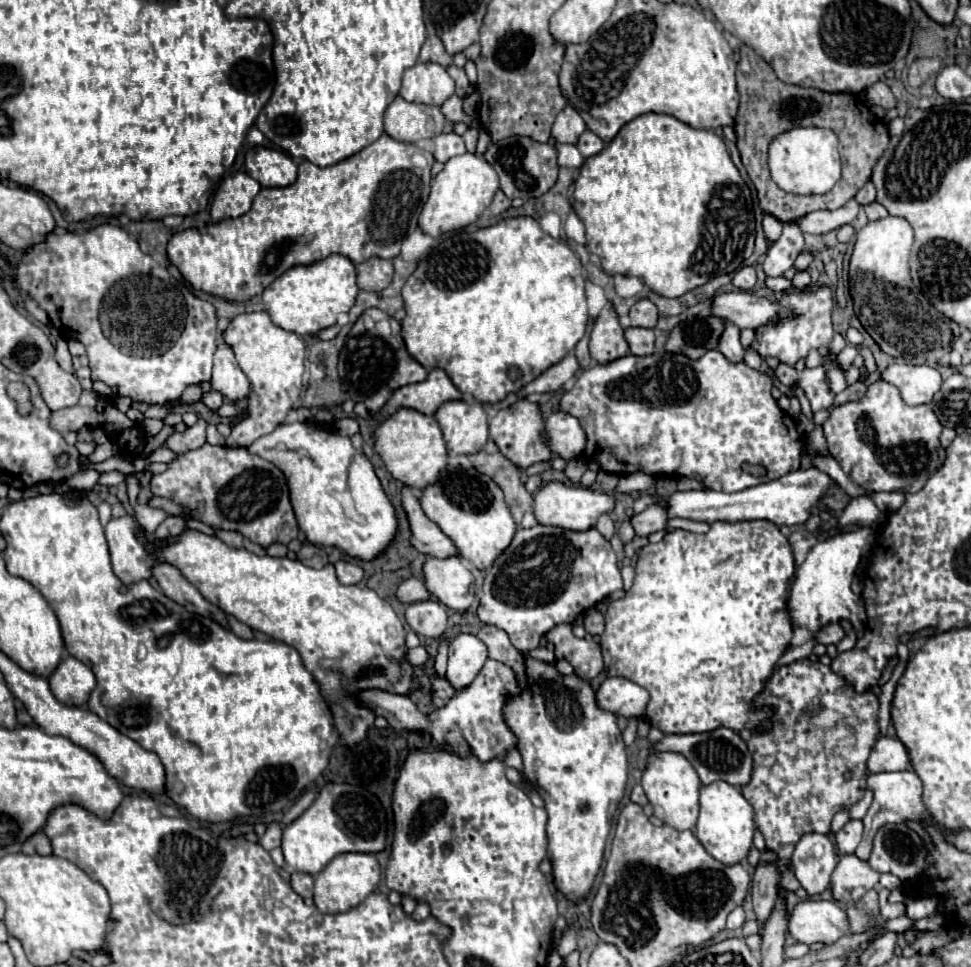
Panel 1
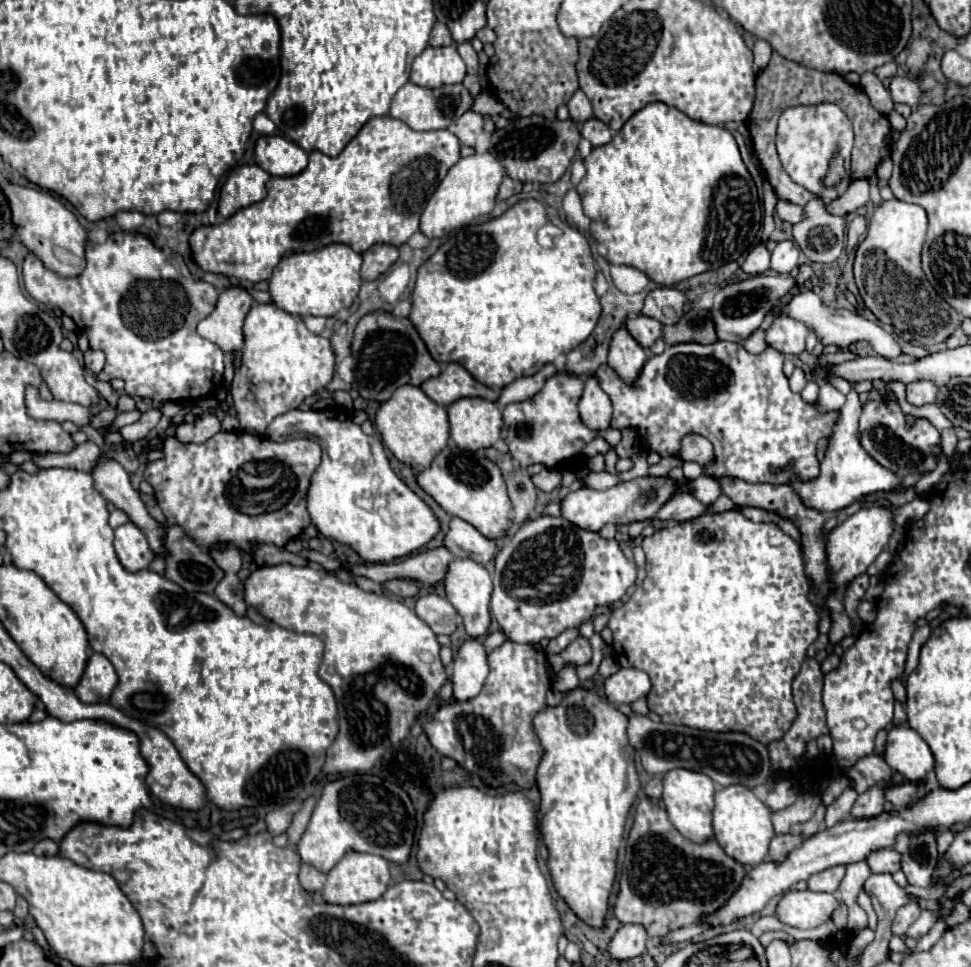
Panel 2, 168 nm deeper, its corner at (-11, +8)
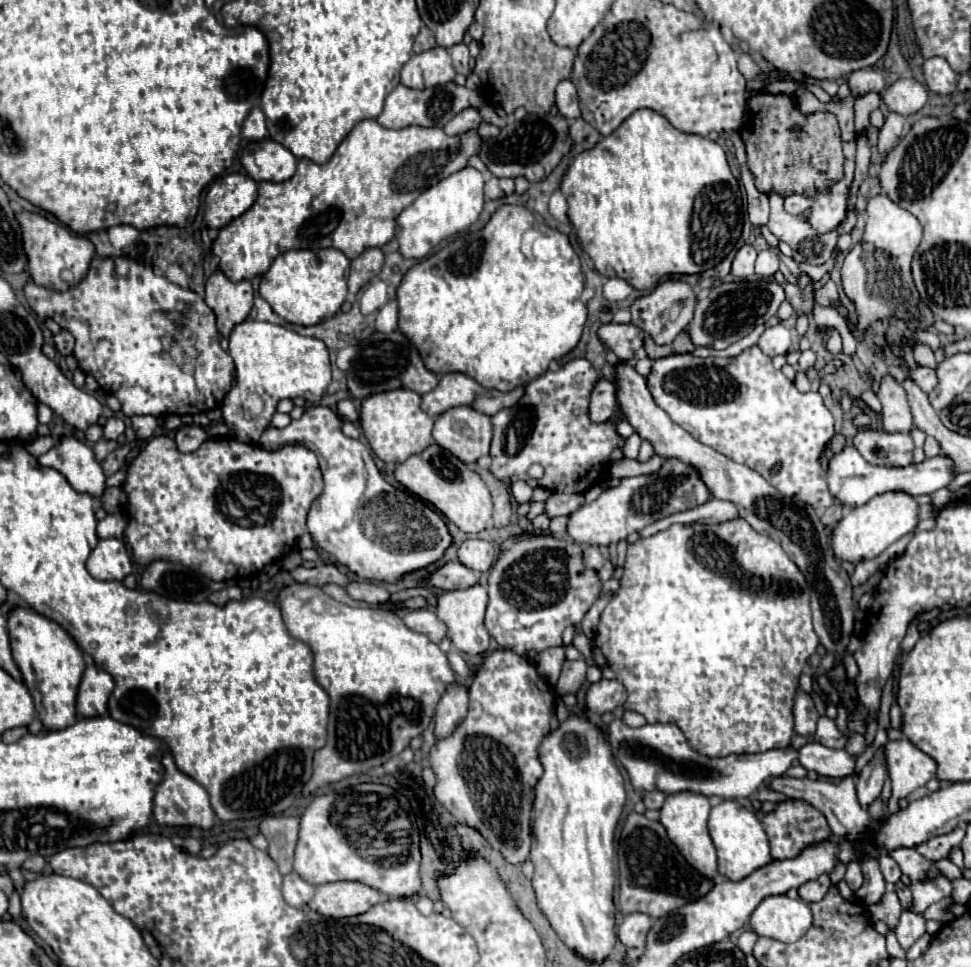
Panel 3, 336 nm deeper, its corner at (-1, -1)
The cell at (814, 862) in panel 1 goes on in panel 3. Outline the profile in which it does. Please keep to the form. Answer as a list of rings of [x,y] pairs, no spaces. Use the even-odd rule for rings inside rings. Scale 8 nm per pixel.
[[[818,877],[818,879],[814,879],[814,881],[806,883],[806,885],[800,885],[798,893],[800,893],[800,897],[804,901],[812,903],[812,901],[822,901],[828,887],[830,887],[830,877]]]

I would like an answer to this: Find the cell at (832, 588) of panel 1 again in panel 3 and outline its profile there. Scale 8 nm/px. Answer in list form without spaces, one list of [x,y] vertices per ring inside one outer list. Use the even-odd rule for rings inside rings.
[[[888,491],[872,497],[868,503],[854,507],[834,529],[832,537],[832,551],[838,559],[858,563],[864,559],[878,557],[888,545],[898,541],[900,537],[912,533],[918,527],[920,511],[918,501],[914,495],[902,493],[902,491]]]

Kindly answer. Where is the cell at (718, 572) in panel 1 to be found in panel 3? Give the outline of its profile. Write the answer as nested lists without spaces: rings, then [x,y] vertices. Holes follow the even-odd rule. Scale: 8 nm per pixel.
[[[734,519],[718,525],[676,523],[670,525],[666,531],[660,531],[648,539],[638,539],[634,545],[630,545],[626,551],[626,565],[620,587],[600,615],[594,645],[600,647],[608,661],[608,667],[616,673],[616,679],[622,681],[628,691],[628,699],[624,705],[626,711],[636,711],[644,715],[648,723],[676,723],[684,731],[692,749],[706,757],[726,757],[730,753],[764,753],[790,745],[790,739],[794,735],[792,707],[798,691],[798,679],[808,657],[818,647],[818,637],[812,629],[808,585],[798,565],[794,565],[794,561],[774,539],[754,531],[744,519]]]

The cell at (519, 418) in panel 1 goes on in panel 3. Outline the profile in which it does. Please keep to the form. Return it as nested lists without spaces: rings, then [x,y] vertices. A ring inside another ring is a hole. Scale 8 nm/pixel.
[[[572,359],[566,365],[562,365],[558,371],[546,371],[542,377],[530,381],[518,405],[512,405],[510,409],[502,409],[496,415],[492,415],[494,435],[490,445],[490,457],[492,457],[490,471],[494,473],[494,477],[506,483],[514,483],[520,479],[526,481],[530,487],[544,487],[552,493],[586,493],[586,489],[590,489],[592,485],[602,483],[612,451],[622,447],[626,439],[616,431],[614,421],[594,423],[588,415],[590,393],[600,379],[602,377],[598,369],[594,369],[590,361]],[[532,463],[540,463],[544,467],[544,477],[538,481],[530,481],[526,475]]]

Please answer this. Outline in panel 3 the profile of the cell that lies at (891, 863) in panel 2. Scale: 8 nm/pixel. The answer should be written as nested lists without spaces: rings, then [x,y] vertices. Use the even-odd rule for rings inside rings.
[[[882,855],[880,857],[880,871],[884,875],[884,881],[890,881],[890,883],[896,883],[900,879],[900,869],[898,869],[898,863],[890,857],[890,855]]]

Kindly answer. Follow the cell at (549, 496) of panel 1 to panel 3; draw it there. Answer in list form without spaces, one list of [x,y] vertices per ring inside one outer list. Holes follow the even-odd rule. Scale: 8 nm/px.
[[[666,459],[662,465],[662,491],[660,491],[660,475],[638,475],[626,477],[614,489],[604,489],[602,495],[590,505],[582,505],[568,517],[568,535],[578,545],[612,545],[620,539],[626,539],[630,533],[642,531],[646,525],[652,525],[658,519],[664,519],[674,513],[682,513],[704,505],[712,499],[710,489],[706,489],[704,481],[698,477],[698,471],[692,465],[686,465],[678,459]]]

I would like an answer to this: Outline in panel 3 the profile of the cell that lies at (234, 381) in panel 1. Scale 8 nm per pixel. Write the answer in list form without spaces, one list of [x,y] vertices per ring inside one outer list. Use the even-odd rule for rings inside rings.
[[[220,269],[206,281],[206,305],[212,307],[220,335],[228,337],[234,325],[242,323],[252,309],[252,283],[230,281]]]

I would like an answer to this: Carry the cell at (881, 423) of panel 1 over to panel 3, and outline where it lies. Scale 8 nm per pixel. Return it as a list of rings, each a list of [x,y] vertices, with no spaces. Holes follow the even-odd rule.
[[[860,429],[854,437],[854,447],[872,465],[906,467],[912,463],[914,443],[908,433],[884,433]]]

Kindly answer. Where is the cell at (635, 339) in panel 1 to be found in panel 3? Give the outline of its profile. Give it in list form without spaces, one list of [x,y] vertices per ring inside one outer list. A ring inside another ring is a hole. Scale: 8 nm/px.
[[[606,323],[598,329],[598,337],[620,361],[630,361],[634,359],[634,353],[642,347],[644,331],[632,323]]]

